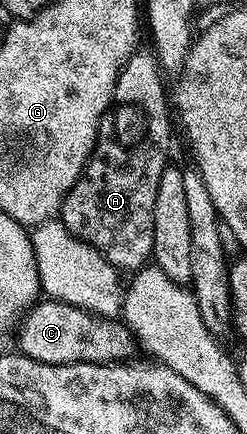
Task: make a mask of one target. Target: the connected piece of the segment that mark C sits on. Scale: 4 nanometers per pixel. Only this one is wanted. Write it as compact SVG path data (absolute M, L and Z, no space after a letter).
M48 297L40 298L35 306L29 308L18 324L18 331L18 350L33 361L49 365L127 361L137 350L135 336L126 323L118 318L96 315L77 305Z

